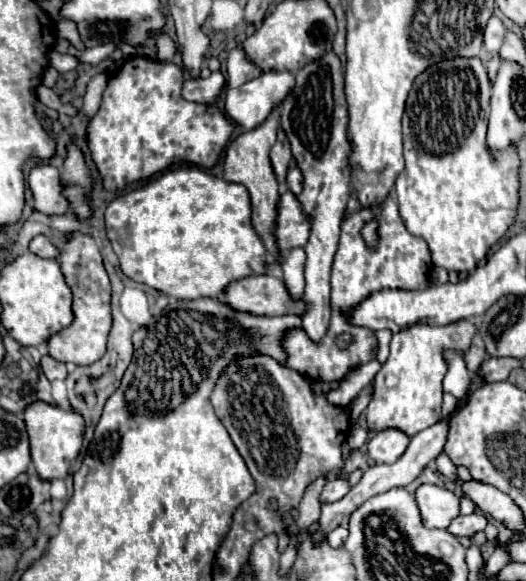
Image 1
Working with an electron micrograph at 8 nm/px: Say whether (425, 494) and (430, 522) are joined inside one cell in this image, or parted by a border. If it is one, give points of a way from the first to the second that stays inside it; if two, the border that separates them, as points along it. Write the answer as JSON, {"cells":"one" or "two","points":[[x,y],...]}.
{"cells":"one","points":[[434,505]]}

